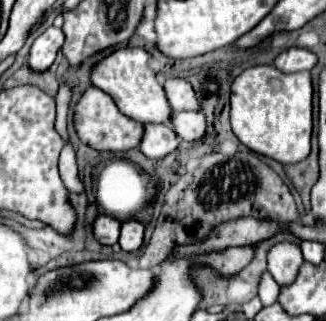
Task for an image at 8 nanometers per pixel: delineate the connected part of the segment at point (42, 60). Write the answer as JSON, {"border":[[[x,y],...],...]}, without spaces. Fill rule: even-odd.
{"border":[[[50,26],[48,30],[44,30],[44,32],[34,40],[34,44],[32,44],[32,48],[30,48],[28,68],[30,68],[32,72],[46,72],[46,70],[52,66],[52,62],[54,62],[58,50],[62,48],[64,41],[64,32],[62,32],[60,28]]]}

